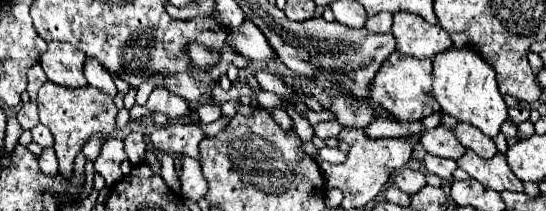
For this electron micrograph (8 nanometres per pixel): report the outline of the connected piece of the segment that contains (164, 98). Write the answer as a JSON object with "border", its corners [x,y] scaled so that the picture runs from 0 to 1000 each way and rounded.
{"border":[[[286,412],[286,422],[278,431],[278,450],[275,450],[271,488],[267,488],[267,517],[271,517],[271,536],[293,526],[293,536],[308,545],[311,564],[337,555],[337,545],[348,526],[348,507],[344,507],[344,488],[341,488],[337,469],[330,469],[326,450],[315,450],[315,441],[311,441],[308,422],[300,422],[300,412]]]}

